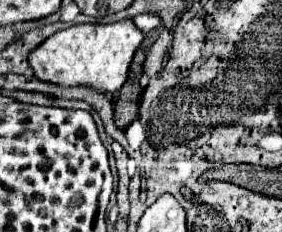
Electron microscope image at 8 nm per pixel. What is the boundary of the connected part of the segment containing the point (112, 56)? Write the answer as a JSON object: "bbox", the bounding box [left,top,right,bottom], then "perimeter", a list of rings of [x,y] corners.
{"bbox":[28,19,144,93],"perimeter":[[[130,19],[110,25],[74,25],[54,33],[38,45],[28,55],[28,63],[40,81],[62,87],[82,85],[102,93],[116,93],[128,77],[130,61],[142,41],[144,33],[138,31]]]}

